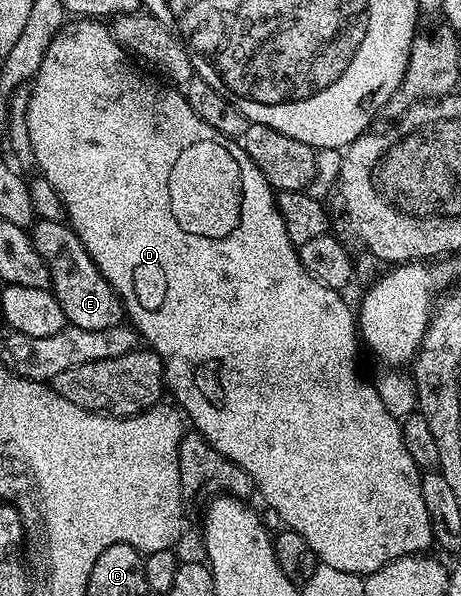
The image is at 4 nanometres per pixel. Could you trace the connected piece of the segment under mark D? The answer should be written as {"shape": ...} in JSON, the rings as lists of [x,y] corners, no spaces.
{"shape":[[[91,17],[78,18],[63,26],[62,31],[52,40],[52,44],[48,44],[48,52],[44,52],[44,64],[40,64],[37,74],[35,74],[32,79],[32,85],[29,87],[29,90],[31,90],[30,99],[26,102],[26,138],[30,141],[30,150],[34,153],[35,164],[42,169],[39,170],[41,177],[46,178],[48,184],[52,184],[52,188],[56,188],[56,192],[60,192],[60,200],[64,200],[64,204],[66,205],[68,225],[76,232],[76,236],[80,236],[84,248],[89,252],[90,258],[96,264],[99,272],[108,280],[108,284],[111,288],[117,292],[129,325],[133,326],[134,329],[138,331],[141,341],[145,343],[149,349],[154,350],[156,356],[160,356],[162,367],[166,373],[166,390],[168,391],[169,397],[171,394],[171,396],[175,398],[173,401],[180,407],[181,413],[188,419],[189,425],[191,422],[191,424],[194,425],[191,427],[193,427],[197,433],[204,435],[208,440],[208,444],[212,444],[212,448],[216,448],[216,452],[228,456],[228,460],[232,460],[238,466],[242,466],[244,472],[248,472],[248,476],[252,476],[257,497],[262,497],[263,500],[278,513],[278,518],[282,521],[281,525],[285,527],[285,529],[300,532],[300,536],[304,536],[304,540],[308,540],[308,545],[312,547],[312,552],[316,552],[319,563],[331,568],[338,568],[342,572],[354,573],[359,576],[369,576],[375,574],[380,568],[387,566],[388,563],[396,562],[400,558],[425,555],[427,551],[429,551],[426,549],[428,549],[429,546],[433,547],[435,545],[435,540],[434,533],[432,532],[432,524],[428,520],[428,508],[424,508],[424,492],[420,492],[422,474],[418,466],[412,460],[412,456],[408,456],[408,448],[404,448],[402,427],[399,419],[394,418],[385,410],[384,401],[382,401],[378,395],[375,383],[370,380],[369,382],[365,382],[365,380],[362,379],[361,372],[358,371],[360,331],[358,329],[355,311],[352,309],[352,306],[350,310],[349,304],[342,299],[343,295],[339,293],[339,291],[320,284],[320,280],[313,278],[304,268],[304,264],[298,258],[298,247],[292,244],[292,240],[288,236],[288,228],[284,224],[284,216],[280,216],[280,212],[278,211],[276,191],[274,187],[268,184],[264,172],[260,172],[260,168],[250,159],[241,141],[216,132],[216,128],[212,128],[212,124],[204,124],[204,120],[200,120],[200,116],[196,116],[196,112],[192,112],[185,93],[183,93],[181,89],[175,88],[170,84],[163,84],[161,81],[158,81],[159,83],[153,82],[153,80],[149,78],[149,76],[151,77],[149,73],[146,73],[147,75],[141,74],[137,68],[139,69],[132,61],[131,55],[122,49],[121,44],[114,38],[113,29],[111,29],[105,21],[95,20]]]}

